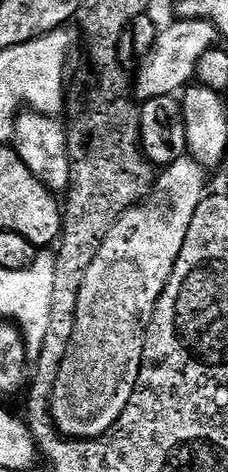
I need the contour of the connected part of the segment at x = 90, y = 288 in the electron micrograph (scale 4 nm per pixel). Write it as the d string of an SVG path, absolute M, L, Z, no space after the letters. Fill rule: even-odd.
M191 157L179 159L163 168L154 183L155 202L142 209L125 211L100 242L94 261L90 261L90 269L86 269L82 277L73 337L68 343L60 375L53 383L50 396L52 424L63 438L69 441L98 439L114 426L118 417L122 417L138 381L144 356L146 324L170 281L170 273L174 273L182 245L186 245L190 221L194 221L198 205L206 198L204 175L206 168Z

